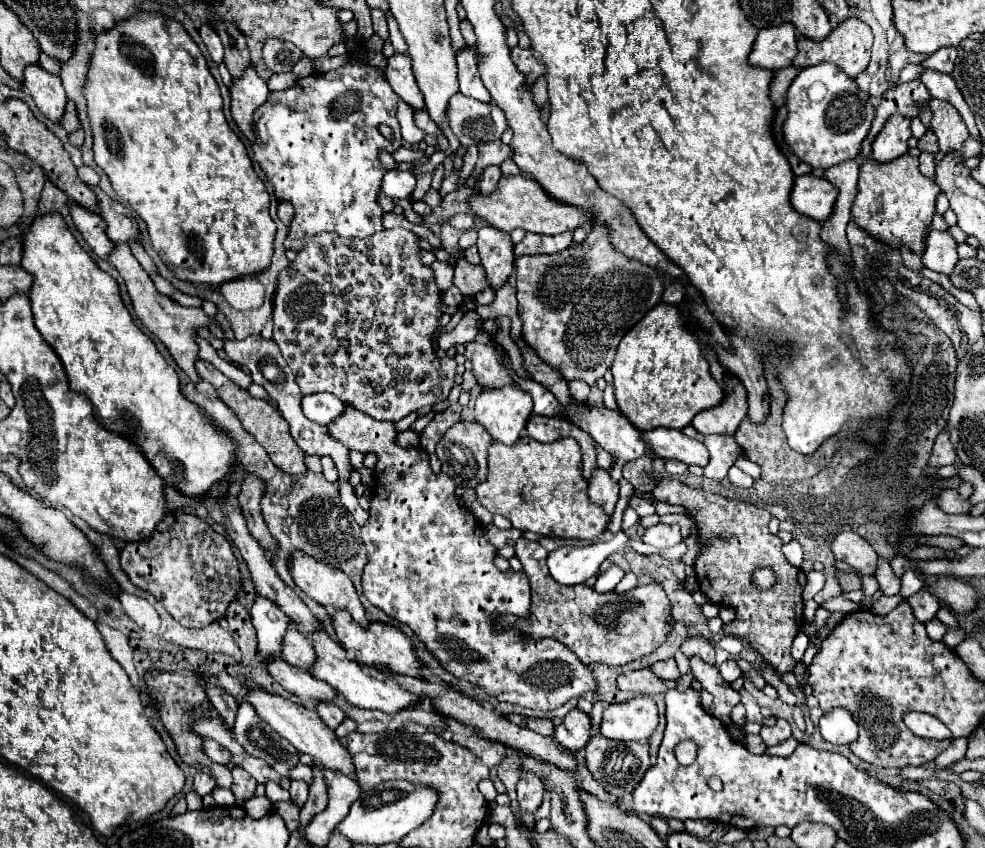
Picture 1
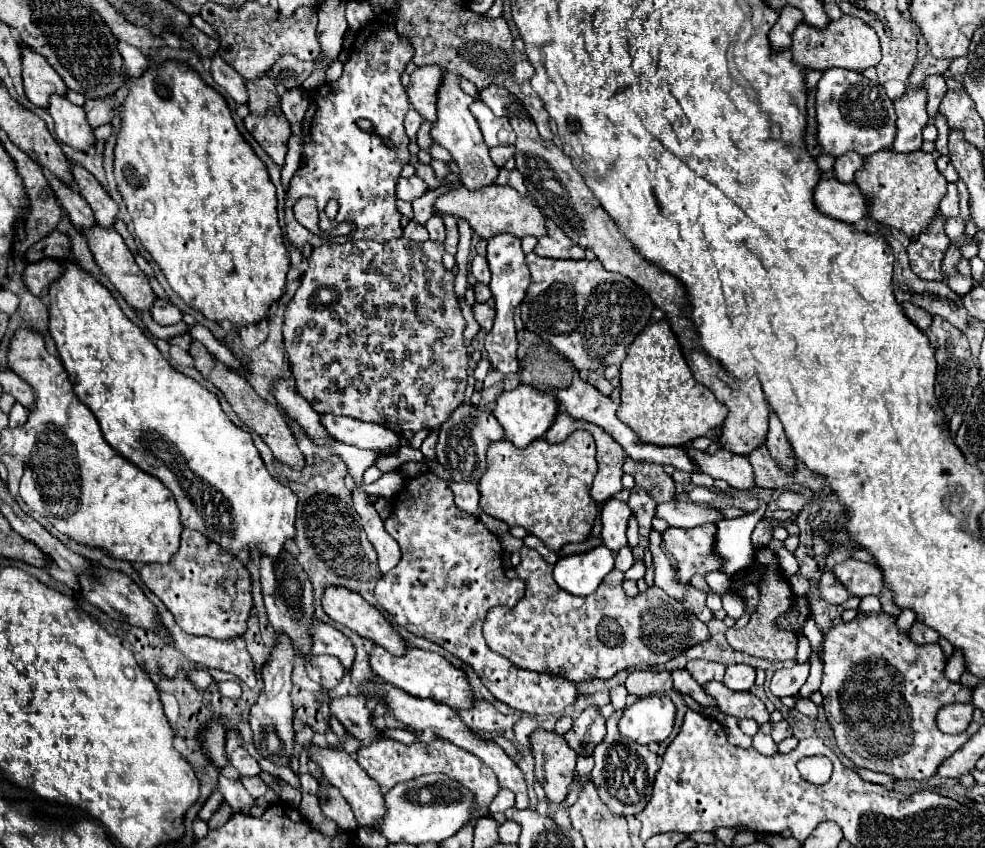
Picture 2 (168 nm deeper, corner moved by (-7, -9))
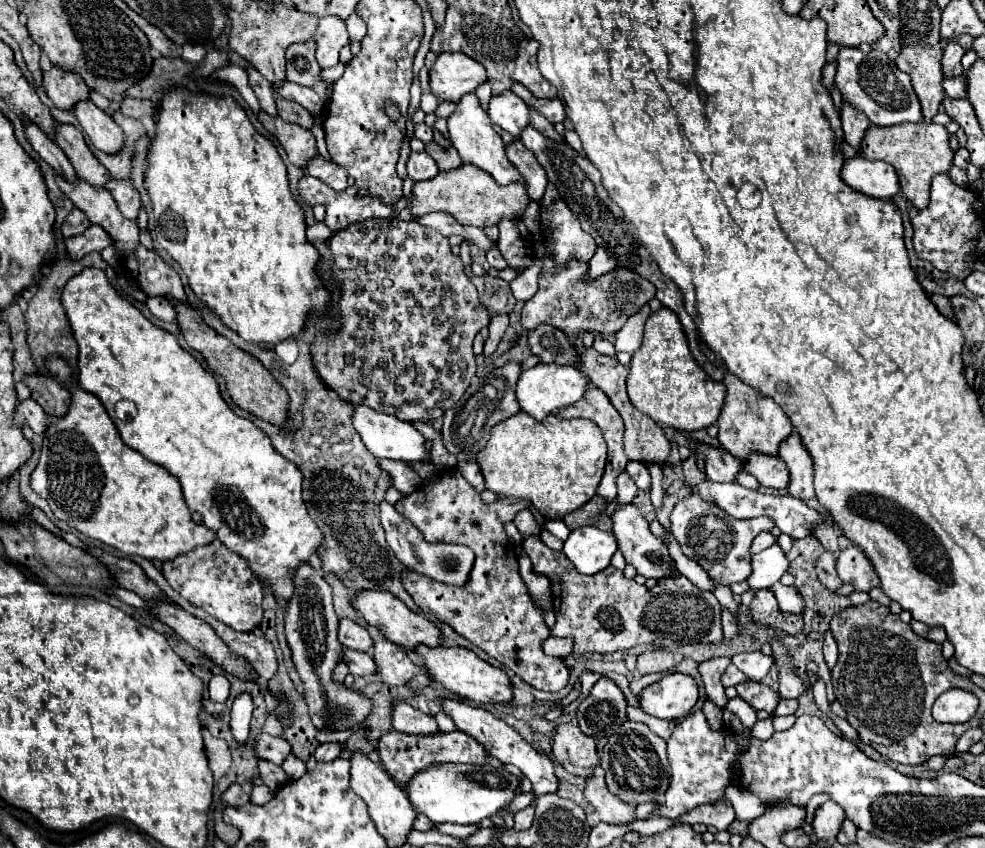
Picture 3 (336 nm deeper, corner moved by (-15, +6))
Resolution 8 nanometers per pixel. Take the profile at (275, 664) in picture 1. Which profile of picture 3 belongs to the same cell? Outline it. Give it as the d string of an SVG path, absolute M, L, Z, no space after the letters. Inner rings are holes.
M393 700L391 724L395 730L407 732L407 734L435 734L435 732L439 732L433 716L423 714L421 710L409 706L403 700Z

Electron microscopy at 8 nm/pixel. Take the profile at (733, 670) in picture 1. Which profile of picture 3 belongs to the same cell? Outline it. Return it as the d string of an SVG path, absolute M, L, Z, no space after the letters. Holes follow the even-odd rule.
M743 652L743 654L733 656L733 664L749 680L761 680L773 666L773 656L765 656L763 652Z

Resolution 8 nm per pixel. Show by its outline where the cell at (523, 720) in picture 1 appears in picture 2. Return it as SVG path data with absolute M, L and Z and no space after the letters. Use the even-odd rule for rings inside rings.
M535 729L531 733L535 757L535 777L543 785L549 801L561 803L567 797L569 785L575 779L577 753L555 731Z

